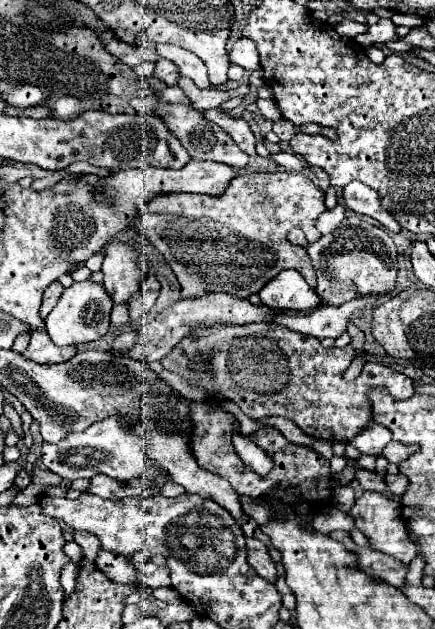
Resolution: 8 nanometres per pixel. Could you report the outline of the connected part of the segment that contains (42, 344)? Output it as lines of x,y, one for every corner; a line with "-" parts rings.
34,331
32,339
30,339
30,347
24,353
24,357
34,359
36,363
64,363
70,357
74,357
76,353
78,353
76,345
58,347
52,343
52,339
48,337
46,331

